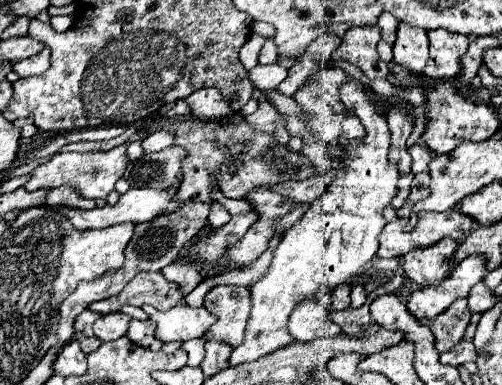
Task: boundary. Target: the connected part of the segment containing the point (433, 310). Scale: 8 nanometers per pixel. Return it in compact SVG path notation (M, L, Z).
M482 254L468 256L454 266L452 274L444 282L414 290L406 300L406 308L416 318L434 318L444 312L454 300L468 298L472 286L482 282L486 272L486 258Z

